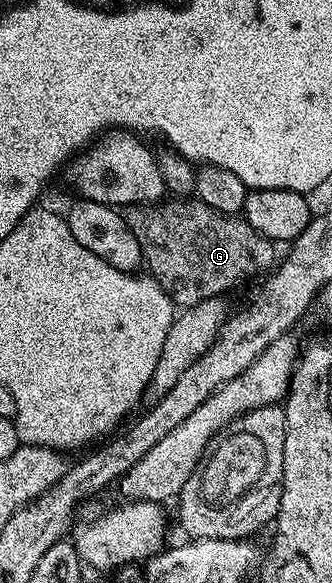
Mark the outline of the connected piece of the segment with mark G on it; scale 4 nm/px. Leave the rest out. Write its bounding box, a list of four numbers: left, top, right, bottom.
[125,198,276,306]

